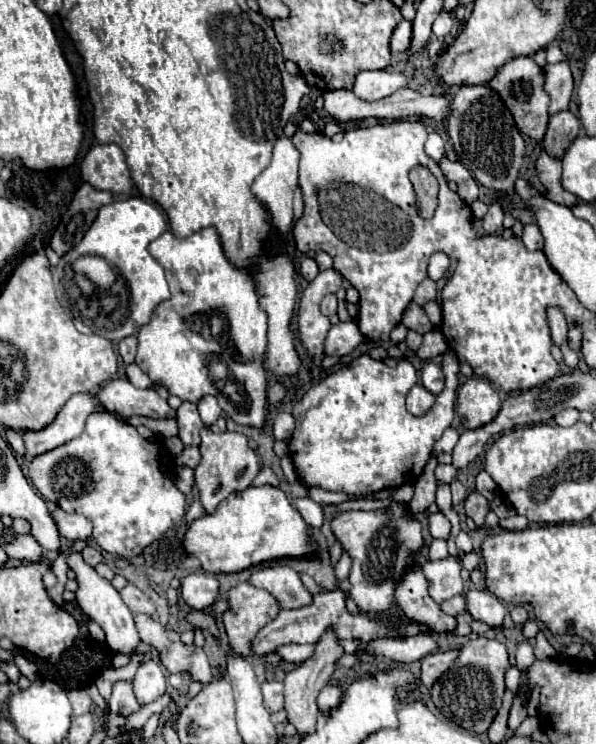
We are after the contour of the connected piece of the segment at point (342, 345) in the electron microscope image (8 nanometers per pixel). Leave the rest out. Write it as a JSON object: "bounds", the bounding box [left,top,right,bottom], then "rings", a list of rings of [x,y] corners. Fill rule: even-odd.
{"bounds":[324,323,362,357],"rings":[[[338,323],[330,329],[324,351],[326,351],[326,355],[344,357],[344,355],[352,353],[360,343],[362,343],[362,333],[356,323]]]}

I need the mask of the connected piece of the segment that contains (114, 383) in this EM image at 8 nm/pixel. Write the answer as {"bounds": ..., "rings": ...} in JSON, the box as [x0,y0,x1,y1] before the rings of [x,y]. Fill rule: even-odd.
{"bounds":[94,379,174,419],"rings":[[[112,379],[110,383],[102,385],[94,393],[96,401],[104,405],[104,409],[120,419],[128,419],[132,415],[144,417],[174,417],[174,409],[162,399],[156,391],[138,389],[128,379]]]}

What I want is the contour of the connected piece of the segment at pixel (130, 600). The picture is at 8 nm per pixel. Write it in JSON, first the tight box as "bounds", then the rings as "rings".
{"bounds":[120,585,156,615],"rings":[[[126,585],[120,591],[120,597],[126,603],[126,607],[132,611],[132,615],[140,615],[140,613],[144,613],[144,615],[156,615],[156,607],[154,607],[152,599],[148,595],[144,595],[134,585]]]}

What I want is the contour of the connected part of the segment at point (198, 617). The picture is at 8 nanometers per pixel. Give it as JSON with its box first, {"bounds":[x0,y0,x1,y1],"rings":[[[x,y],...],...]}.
{"bounds":[186,611,218,635],"rings":[[[194,611],[186,617],[196,629],[202,629],[202,631],[208,631],[212,635],[218,635],[218,629],[216,629],[216,623],[214,623],[214,615],[210,611]]]}

